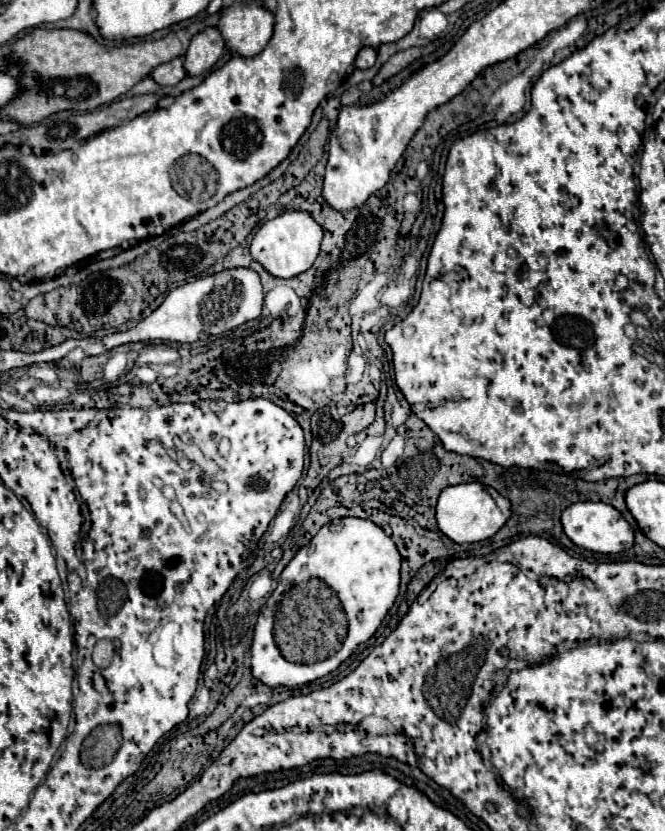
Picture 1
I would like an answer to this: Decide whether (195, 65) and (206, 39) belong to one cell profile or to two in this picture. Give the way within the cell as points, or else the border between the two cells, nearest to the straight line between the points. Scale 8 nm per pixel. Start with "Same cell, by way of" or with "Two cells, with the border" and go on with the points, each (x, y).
Same cell, by way of (198, 62)

